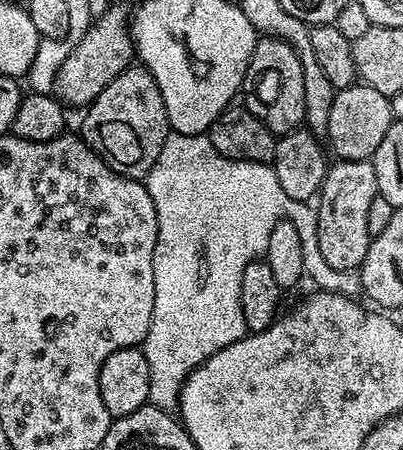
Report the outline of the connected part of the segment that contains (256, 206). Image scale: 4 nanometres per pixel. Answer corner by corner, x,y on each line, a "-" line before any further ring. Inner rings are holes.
177,132
169,134
164,140
164,145
154,166
148,171
146,183
150,198
154,198
154,210
158,214
158,242
154,246
154,314
150,318
150,330
144,339
142,351
150,366
149,401
158,408
172,410
177,407
184,379
202,362
206,362
206,358
210,358
214,354
218,354
218,350
238,342
248,332
246,322
242,318
242,302
240,301
242,270
246,270
246,266
250,266
252,260
263,257
266,242
270,242
270,230
274,230
274,226
278,226
278,222
285,219
294,222
298,232
312,232
312,228
318,228
318,218
316,209
311,203
288,198
286,190
282,190
282,182
278,182
278,174
272,164
226,158
221,152
214,150
214,146
204,134
199,136
178,134

